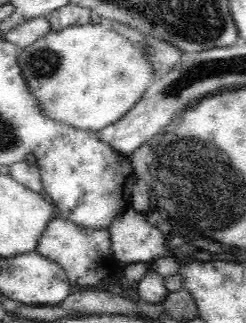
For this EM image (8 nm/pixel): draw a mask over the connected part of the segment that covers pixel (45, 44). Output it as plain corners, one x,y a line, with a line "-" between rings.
86,24
84,26
74,26
70,28
64,28
62,32
55,32
54,30
46,33
42,38
39,38
26,50
20,50
20,56
18,56
18,61
20,61
20,68
22,69
22,76
29,86
30,92
39,100
41,104
41,109
46,116
50,119
60,121
62,124
70,125
70,127
78,128
82,131
102,131
106,126
116,124
118,120
122,120
129,110
145,95
146,88
152,84
154,80
154,68
152,64
142,56
142,52
132,44
128,42
124,35
118,33
118,31
110,28
106,24

